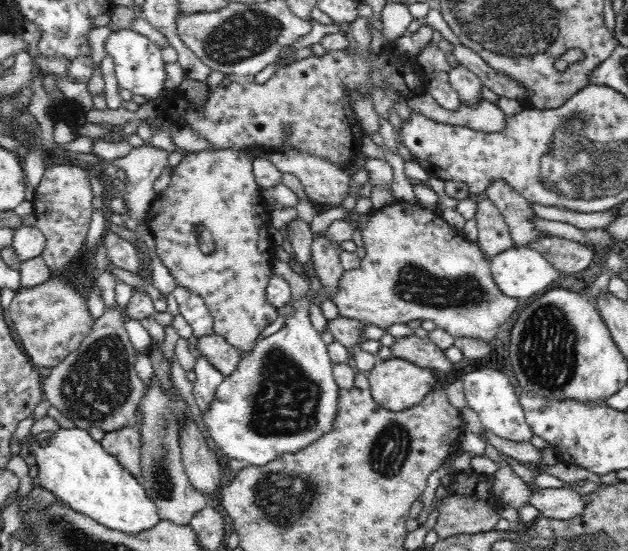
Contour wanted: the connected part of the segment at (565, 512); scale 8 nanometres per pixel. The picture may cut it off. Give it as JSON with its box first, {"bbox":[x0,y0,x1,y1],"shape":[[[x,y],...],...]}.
{"bbox":[528,485,586,520],"shape":[[[565,485],[555,489],[539,488],[536,493],[532,491],[528,504],[535,506],[540,516],[570,520],[584,512],[586,499],[582,499],[582,495]]]}

